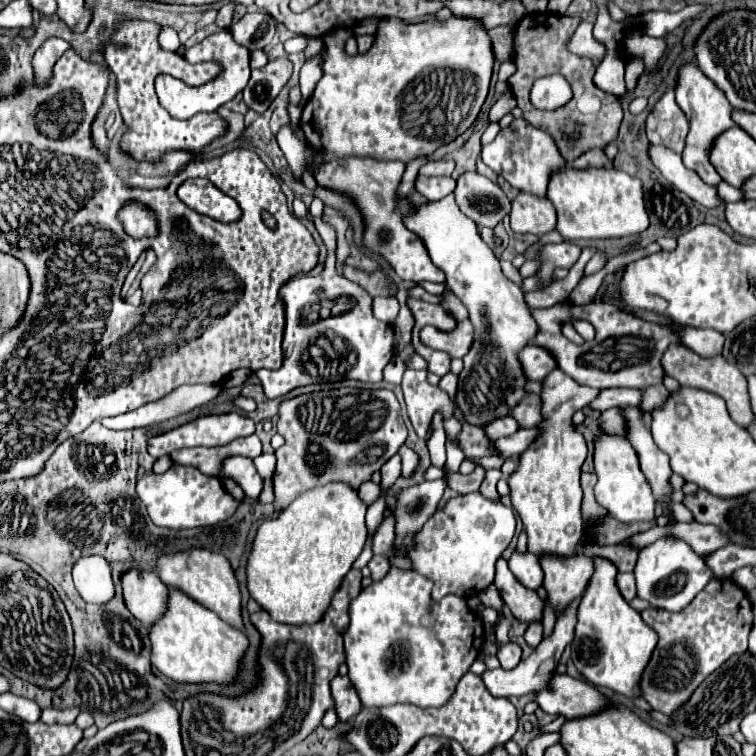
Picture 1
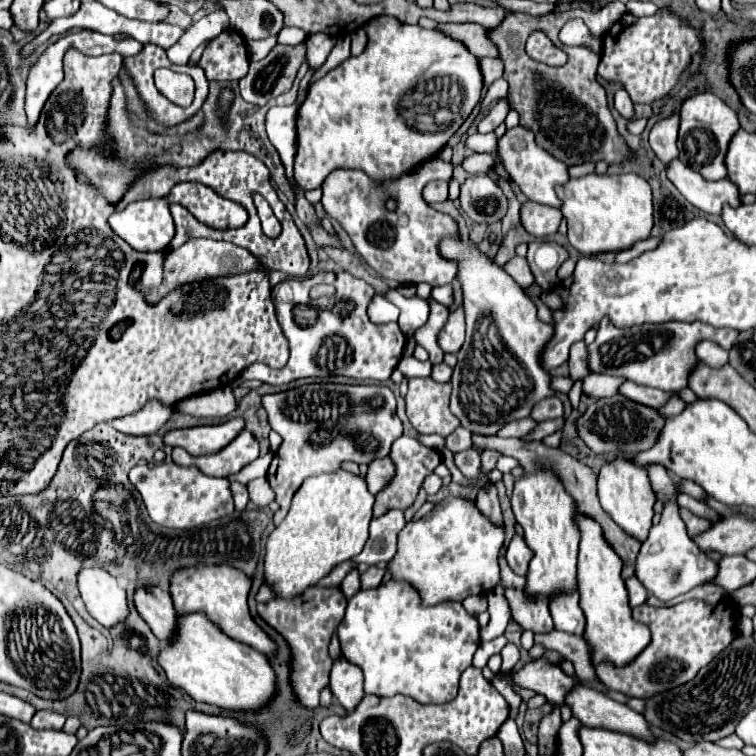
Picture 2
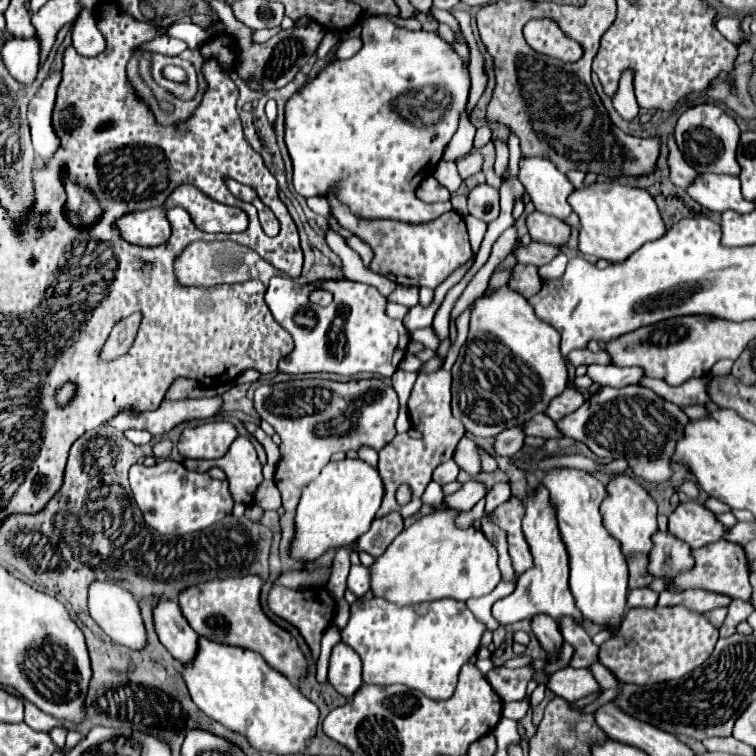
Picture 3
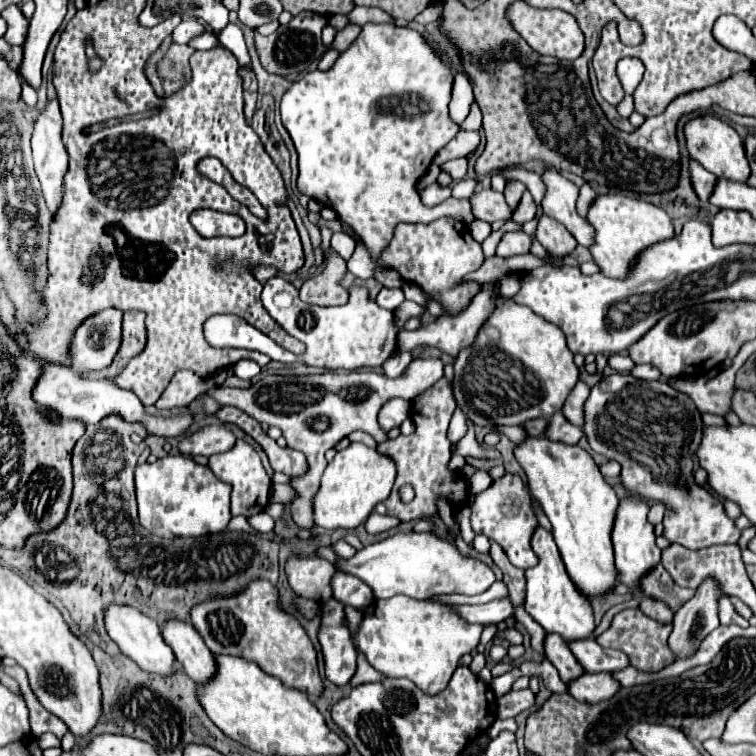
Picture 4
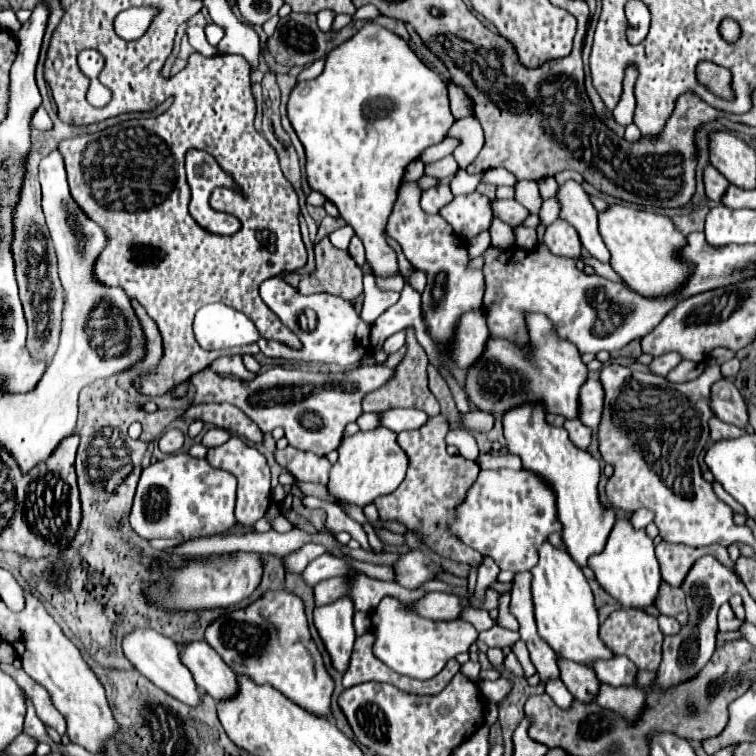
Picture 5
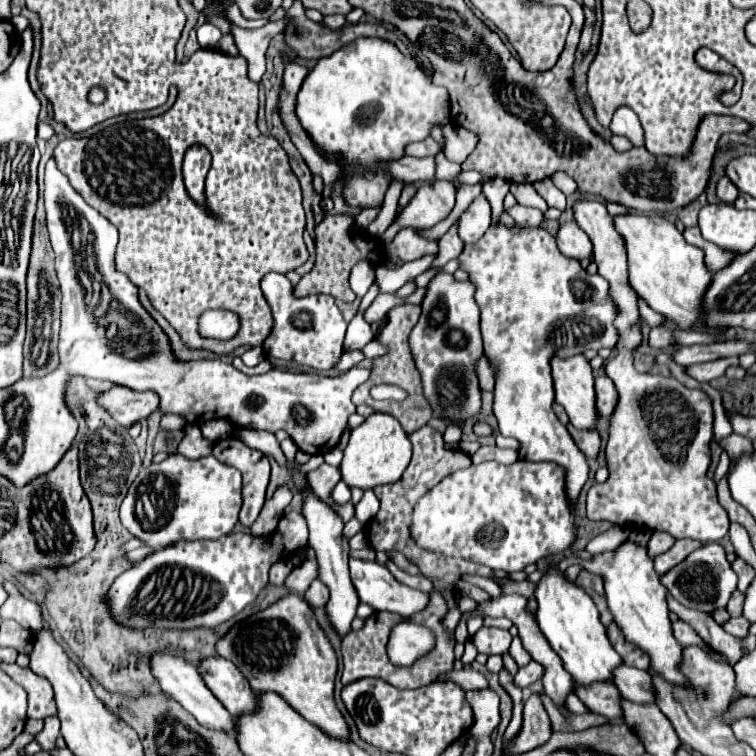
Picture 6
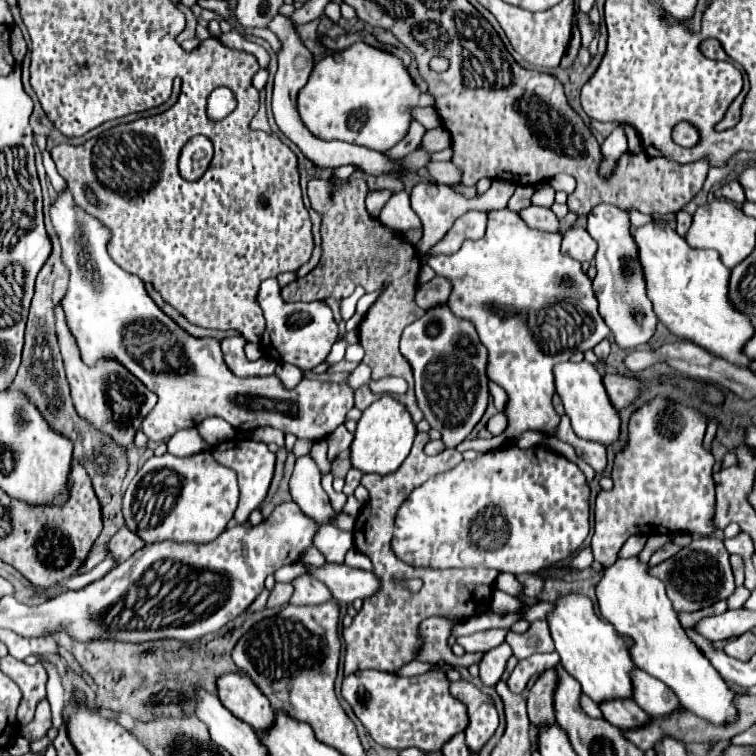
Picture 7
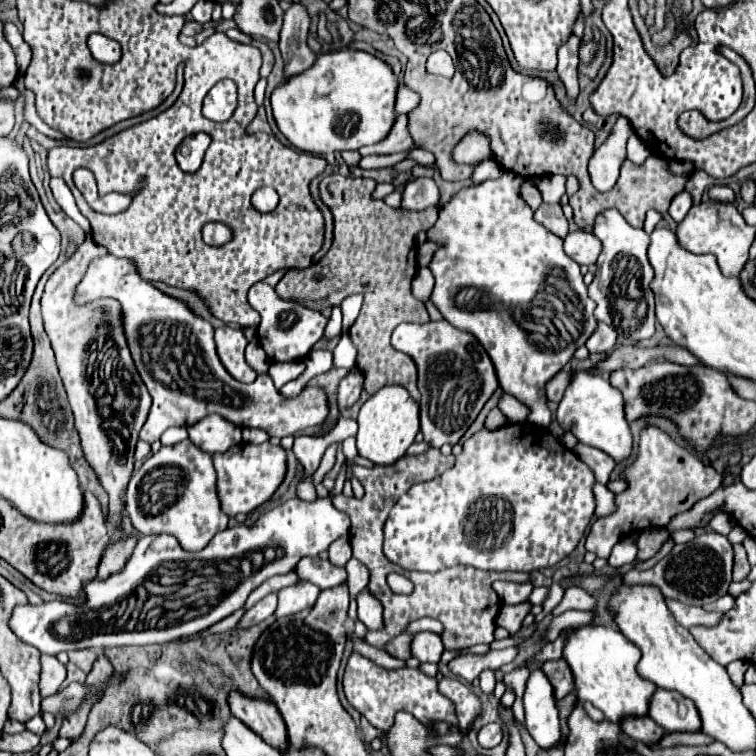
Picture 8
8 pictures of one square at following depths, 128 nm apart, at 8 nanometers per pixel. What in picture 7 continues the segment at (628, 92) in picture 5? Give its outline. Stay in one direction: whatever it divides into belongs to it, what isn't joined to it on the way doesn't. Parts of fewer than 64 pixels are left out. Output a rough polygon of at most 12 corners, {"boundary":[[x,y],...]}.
{"boundary":[[622,124],[630,152],[642,152],[640,136],[630,124]]}

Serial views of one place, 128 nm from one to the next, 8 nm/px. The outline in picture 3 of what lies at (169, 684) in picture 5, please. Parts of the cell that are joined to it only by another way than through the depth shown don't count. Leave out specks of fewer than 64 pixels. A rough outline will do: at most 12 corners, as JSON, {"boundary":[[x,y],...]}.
{"boundary":[[94,580],[88,610],[112,642],[146,644],[138,602],[114,582]]}

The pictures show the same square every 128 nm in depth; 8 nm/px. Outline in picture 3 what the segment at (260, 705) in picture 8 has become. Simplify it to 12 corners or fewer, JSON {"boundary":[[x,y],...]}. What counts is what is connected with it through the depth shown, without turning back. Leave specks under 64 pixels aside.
{"boundary":[[178,602],[152,614],[160,642],[178,662],[194,658],[198,634]]}

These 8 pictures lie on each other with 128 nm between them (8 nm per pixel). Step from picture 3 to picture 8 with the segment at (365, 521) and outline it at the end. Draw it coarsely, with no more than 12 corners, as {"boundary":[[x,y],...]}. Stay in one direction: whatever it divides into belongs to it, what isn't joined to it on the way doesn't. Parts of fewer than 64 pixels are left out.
{"boundary":[[384,386],[358,414],[362,458],[390,466],[414,442],[418,404]]}

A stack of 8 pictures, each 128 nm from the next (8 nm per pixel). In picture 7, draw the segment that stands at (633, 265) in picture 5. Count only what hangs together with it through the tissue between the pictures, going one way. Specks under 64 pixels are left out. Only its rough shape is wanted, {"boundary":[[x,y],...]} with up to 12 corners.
{"boundary":[[668,224],[632,232],[658,320],[732,364],[754,334],[730,270]]}

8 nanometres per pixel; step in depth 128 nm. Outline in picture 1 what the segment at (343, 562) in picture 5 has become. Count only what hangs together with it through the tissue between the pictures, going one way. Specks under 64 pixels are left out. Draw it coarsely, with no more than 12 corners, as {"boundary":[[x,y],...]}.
{"boundary":[[480,492],[426,522],[408,556],[432,598],[476,596],[516,528]]}

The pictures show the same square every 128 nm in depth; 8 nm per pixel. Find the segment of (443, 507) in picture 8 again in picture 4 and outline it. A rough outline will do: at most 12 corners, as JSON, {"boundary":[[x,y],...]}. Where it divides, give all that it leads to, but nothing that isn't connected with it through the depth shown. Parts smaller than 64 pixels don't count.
{"boundary":[[520,476],[476,494],[474,532],[498,542],[514,566],[538,564],[538,520]]}

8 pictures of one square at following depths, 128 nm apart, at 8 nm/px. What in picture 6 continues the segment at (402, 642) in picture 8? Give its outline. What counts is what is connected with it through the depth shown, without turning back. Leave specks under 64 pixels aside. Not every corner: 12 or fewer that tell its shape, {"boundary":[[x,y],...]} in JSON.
{"boundary":[[458,607],[449,609],[443,625],[454,632],[462,617]]}

